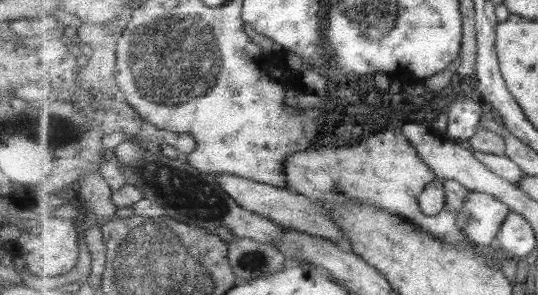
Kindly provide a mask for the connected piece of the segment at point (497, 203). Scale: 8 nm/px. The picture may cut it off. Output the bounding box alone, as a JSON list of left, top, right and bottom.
[459,191,512,247]

